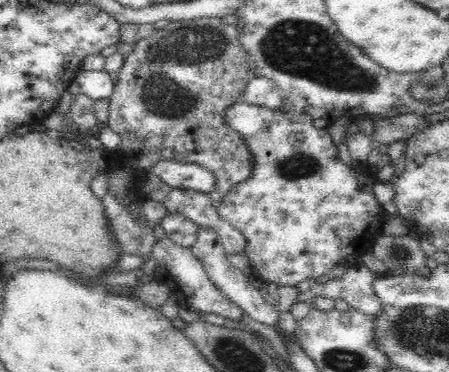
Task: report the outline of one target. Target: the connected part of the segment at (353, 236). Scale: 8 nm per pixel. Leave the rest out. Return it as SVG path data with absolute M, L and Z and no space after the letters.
M239 100L233 105L225 108L223 118L225 119L225 123L229 125L229 128L233 129L233 131L237 131L239 137L245 141L245 146L247 146L249 153L252 156L253 169L251 175L243 184L239 184L235 186L233 190L229 190L229 194L227 194L224 199L217 199L215 197L215 202L218 201L218 203L221 204L221 206L217 208L219 217L225 219L227 223L230 223L234 229L239 231L245 238L246 244L245 248L243 248L243 254L248 258L252 268L251 272L256 278L265 282L266 286L295 287L298 282L305 280L305 278L318 278L329 270L334 269L336 265L339 265L339 262L341 262L343 258L347 258L349 254L359 254L361 257L369 254L374 240L383 234L382 225L384 224L387 215L384 212L383 207L379 205L373 197L373 186L378 183L375 180L375 175L370 172L370 165L368 163L363 163L361 166L352 170L349 166L345 166L339 159L337 148L334 146L328 129L317 129L313 126L312 118L307 115L307 113L285 114L281 113L281 111L277 111L277 109L260 107Z

